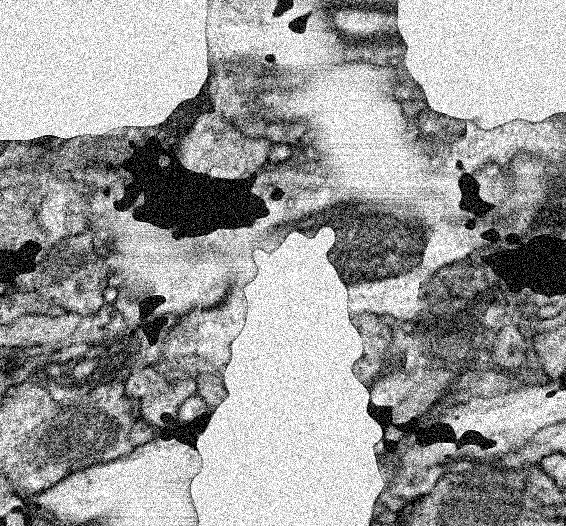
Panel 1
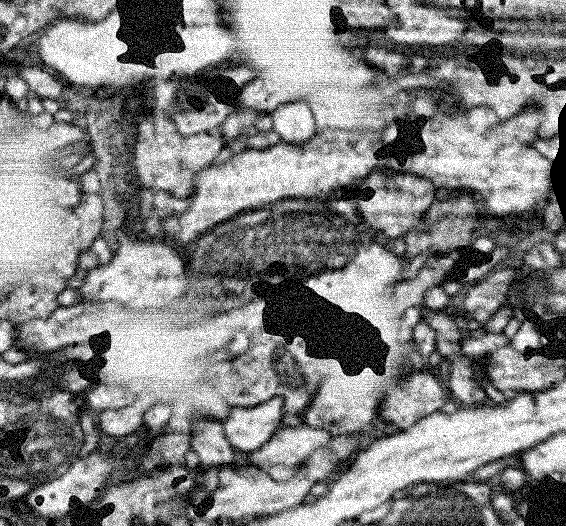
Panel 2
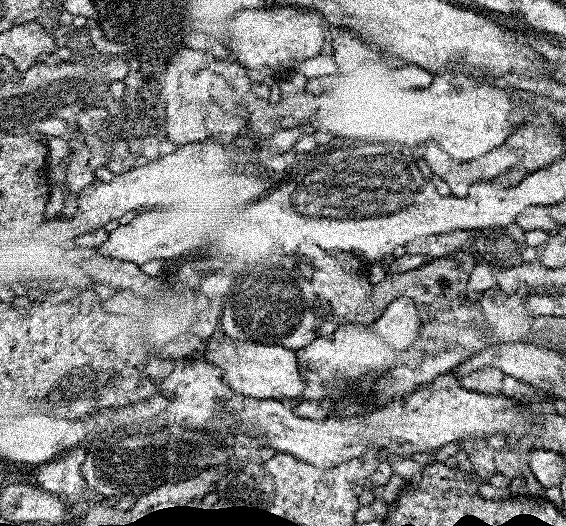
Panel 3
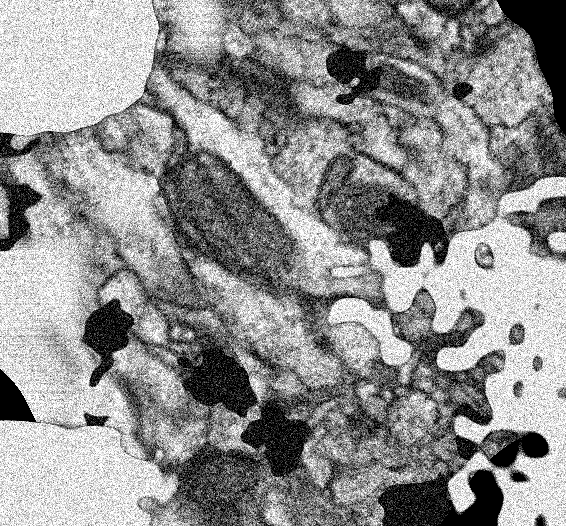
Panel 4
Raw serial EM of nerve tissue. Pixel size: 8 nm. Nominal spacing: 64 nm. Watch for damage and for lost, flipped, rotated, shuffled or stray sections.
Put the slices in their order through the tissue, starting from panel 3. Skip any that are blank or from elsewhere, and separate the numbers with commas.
3, 4, 1, 2

